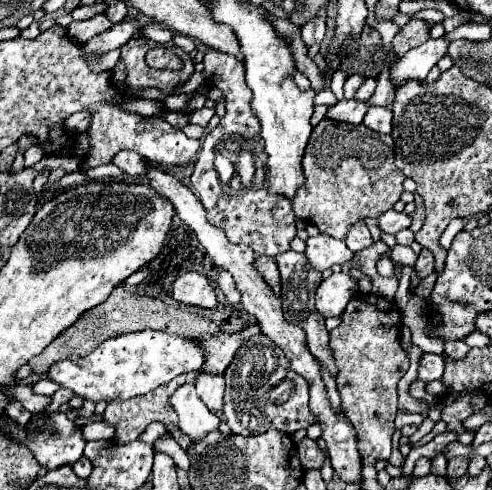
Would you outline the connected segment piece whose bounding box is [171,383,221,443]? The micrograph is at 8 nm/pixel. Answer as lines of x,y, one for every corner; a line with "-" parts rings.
185,383
173,393
171,405
179,415
179,429
195,443
203,441
221,423
221,419
201,403
193,383

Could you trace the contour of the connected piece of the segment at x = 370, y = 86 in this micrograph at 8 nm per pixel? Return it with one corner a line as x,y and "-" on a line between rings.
373,77
367,78
358,89
357,93
354,96
354,99
360,101
369,100
375,91
376,84
377,84
376,78

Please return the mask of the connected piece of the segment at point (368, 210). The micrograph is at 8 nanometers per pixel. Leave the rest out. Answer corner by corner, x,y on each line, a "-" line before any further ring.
327,117
321,119
309,137
303,155
303,175
305,183
297,189
293,197
293,211
299,219
313,223
319,227
321,233
329,233
335,239
345,239
345,233
353,223
365,217
379,217
381,213
393,209
403,193
403,179
405,175
395,167
395,153
393,153
393,139
391,135
373,133
365,129
365,125
349,125
339,121
329,121

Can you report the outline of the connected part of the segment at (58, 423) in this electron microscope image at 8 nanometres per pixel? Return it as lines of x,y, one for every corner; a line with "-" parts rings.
45,413
39,427
41,433
31,433
23,443
41,465
57,469
65,463
75,463
83,455
85,439
81,437
81,429
65,413

